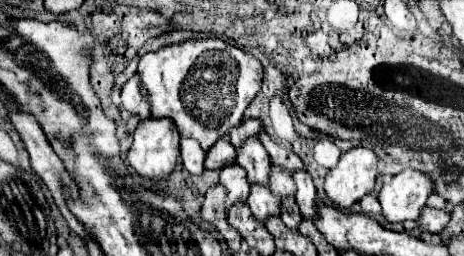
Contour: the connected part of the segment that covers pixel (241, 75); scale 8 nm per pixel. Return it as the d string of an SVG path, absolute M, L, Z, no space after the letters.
M218 37L190 39L142 55L138 63L142 87L148 91L154 119L172 119L182 137L192 137L208 151L216 139L242 123L244 109L260 91L262 65L256 57Z

